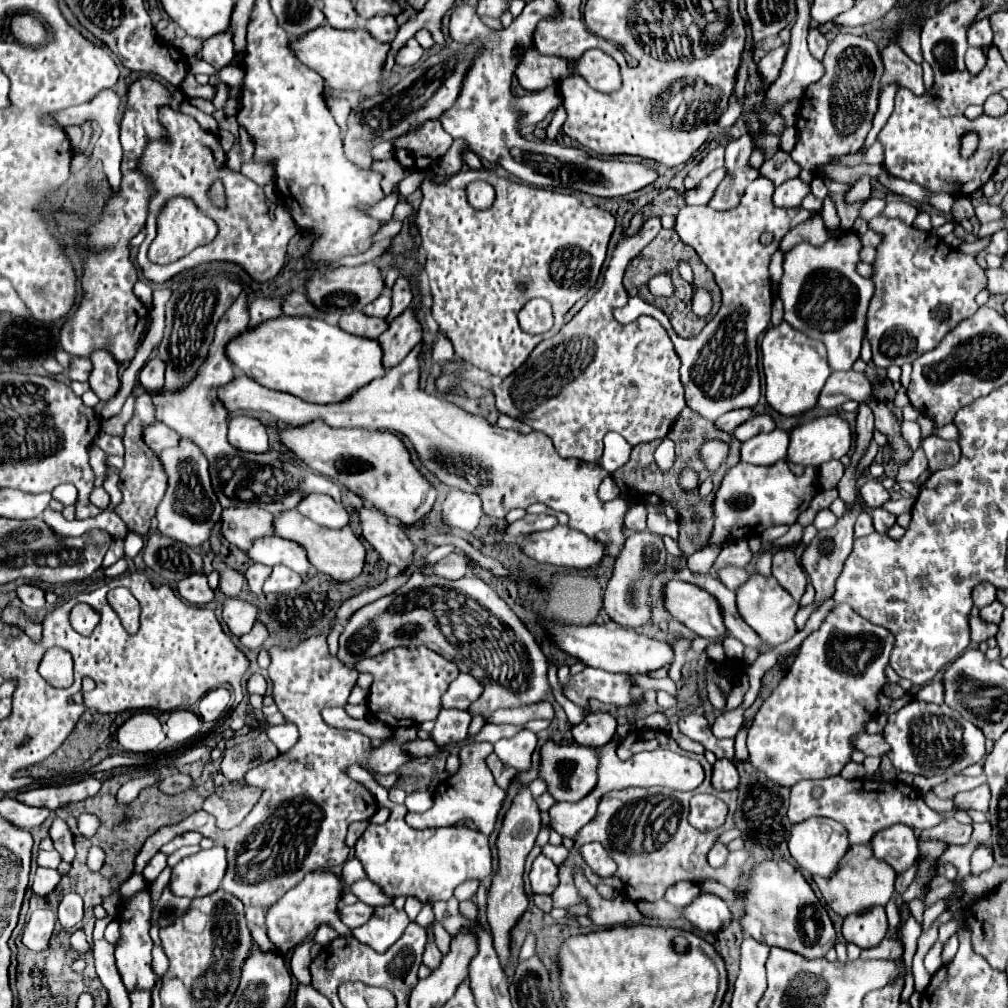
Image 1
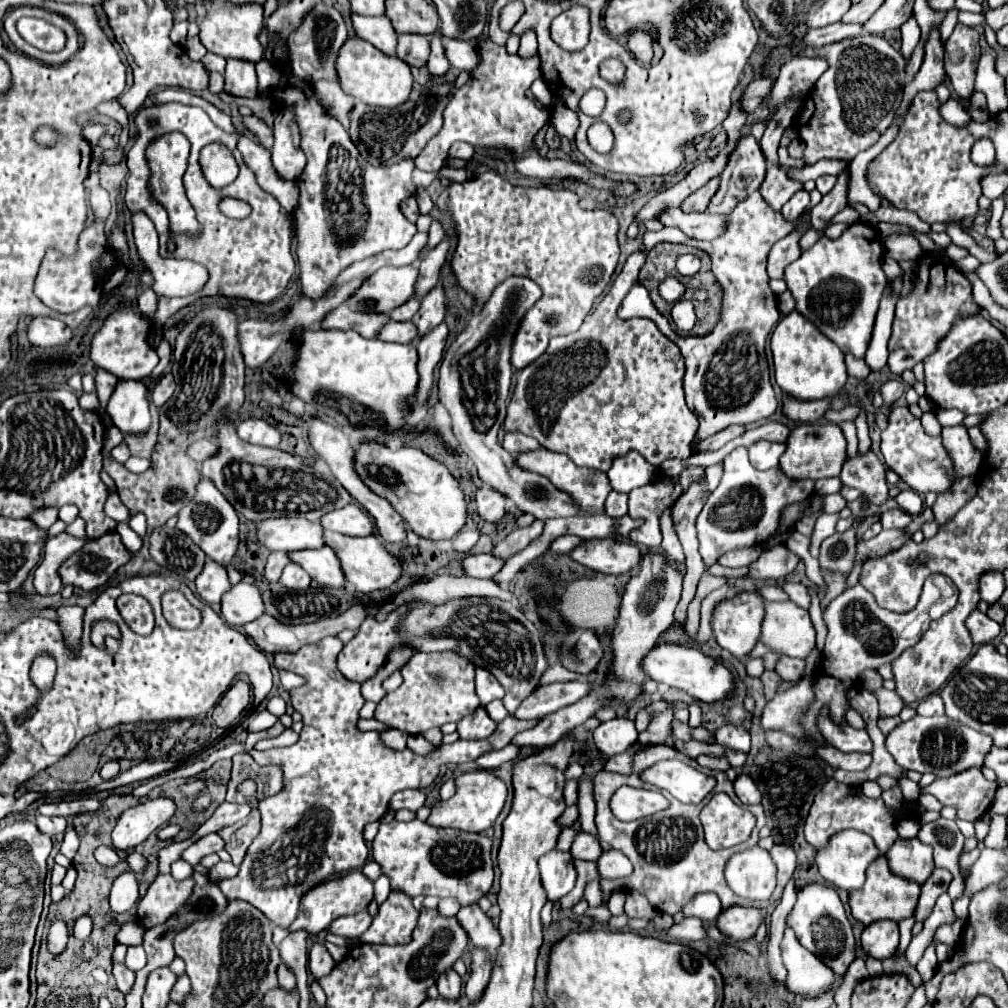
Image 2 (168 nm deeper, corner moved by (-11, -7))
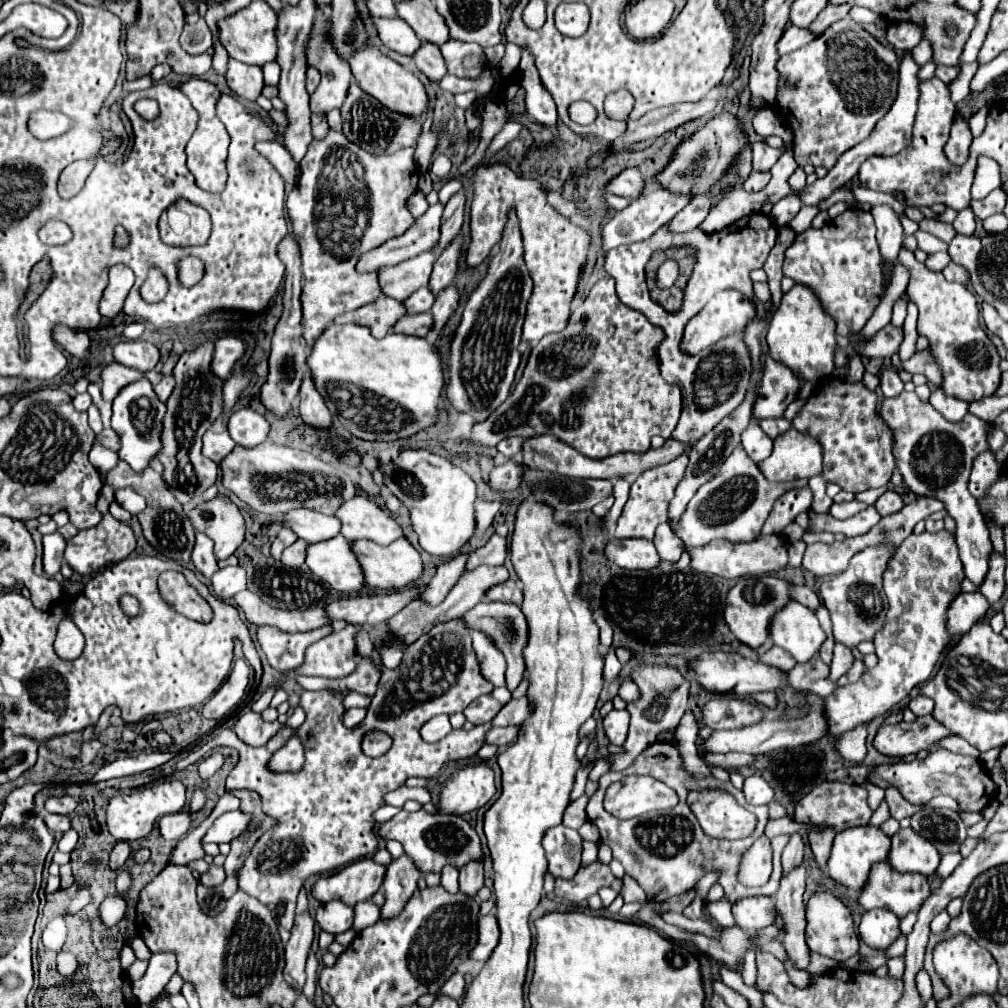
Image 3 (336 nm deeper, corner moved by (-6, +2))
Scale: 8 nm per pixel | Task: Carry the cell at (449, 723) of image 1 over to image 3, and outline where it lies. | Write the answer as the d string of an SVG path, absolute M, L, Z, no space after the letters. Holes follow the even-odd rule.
M481 696L477 700L473 700L467 708L465 708L465 718L471 722L471 724L485 724L485 722L491 722L497 712L501 710L501 704L493 698L493 696Z

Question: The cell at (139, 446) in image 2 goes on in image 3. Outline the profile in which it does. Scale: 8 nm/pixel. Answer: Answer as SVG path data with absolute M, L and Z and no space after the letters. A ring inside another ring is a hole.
M119 462L113 470L109 470L105 474L105 482L113 484L115 488L133 486L141 496L145 496L147 498L147 510L143 510L139 514L139 522L141 522L141 528L143 528L143 534L145 534L147 542L159 554L163 554L163 556L179 562L179 564L189 564L191 552L193 552L193 546L195 546L195 530L193 530L189 518L185 516L181 504L173 498L173 494L165 486L161 474L157 474L153 470L143 470L141 474L133 474L133 470L129 470L127 462Z

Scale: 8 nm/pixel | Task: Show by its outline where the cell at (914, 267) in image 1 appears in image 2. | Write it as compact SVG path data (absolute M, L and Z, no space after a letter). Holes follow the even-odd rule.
M926 255L918 259L914 283L916 283L916 291L910 297L898 301L898 311L894 317L892 337L888 345L890 347L888 367L896 375L900 375L904 369L912 369L916 363L924 361L930 353L934 353L938 339L946 335L946 331L950 331L958 315L980 311L978 305L972 303L970 299L970 281L962 273L958 273L958 269L948 257Z

